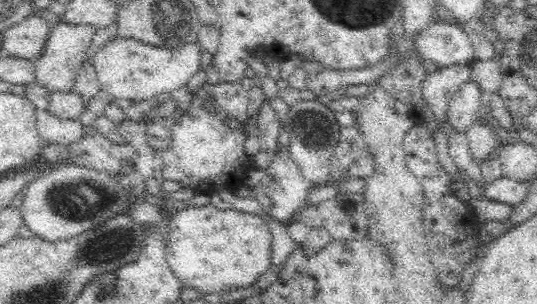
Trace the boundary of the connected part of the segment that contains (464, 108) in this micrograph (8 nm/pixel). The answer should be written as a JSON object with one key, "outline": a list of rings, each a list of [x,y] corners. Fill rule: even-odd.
{"outline":[[[474,80],[465,82],[449,99],[447,116],[459,134],[465,132],[478,118],[481,104],[486,95]]]}

